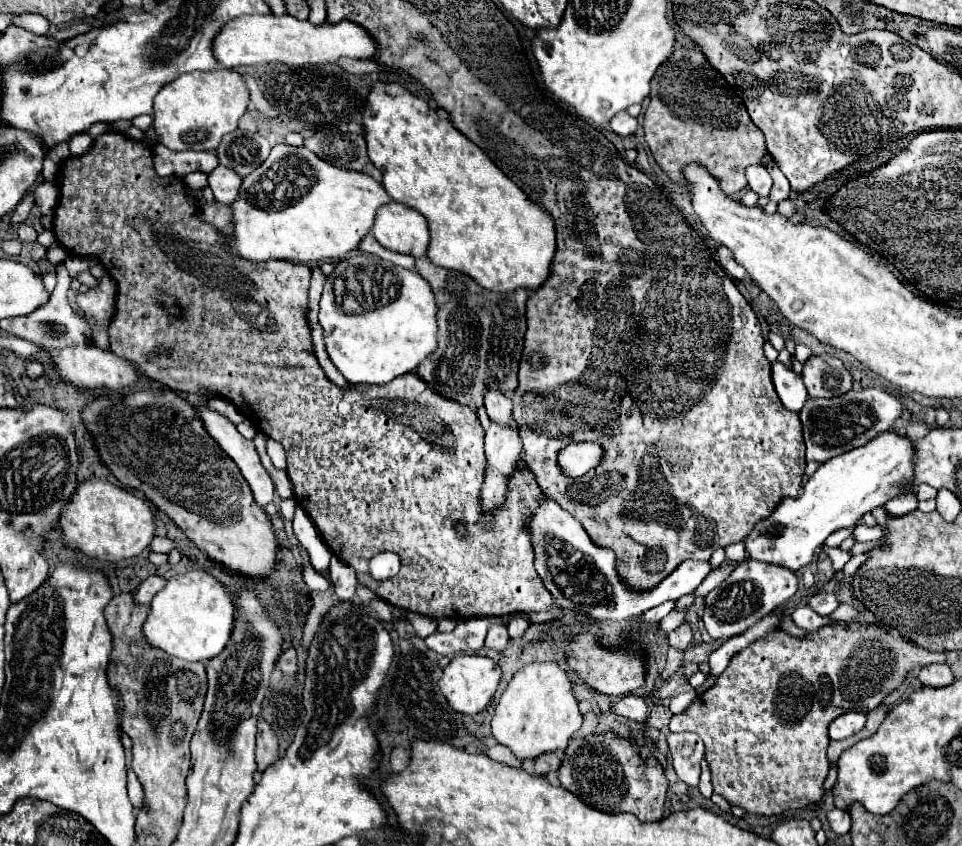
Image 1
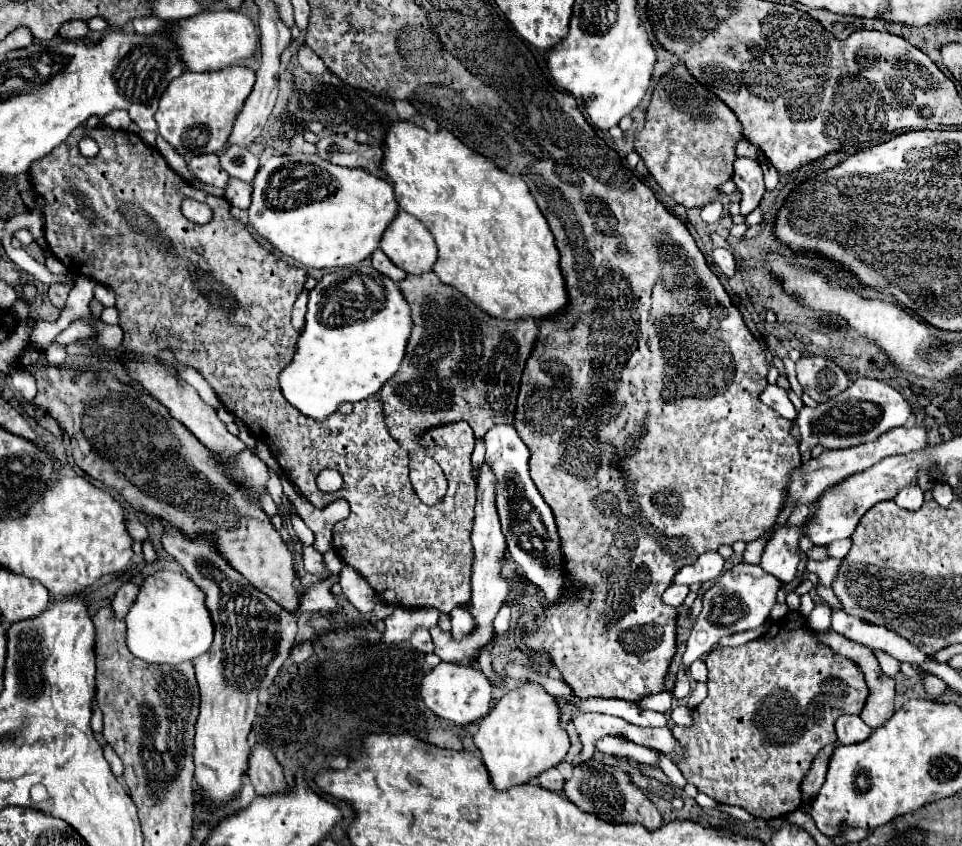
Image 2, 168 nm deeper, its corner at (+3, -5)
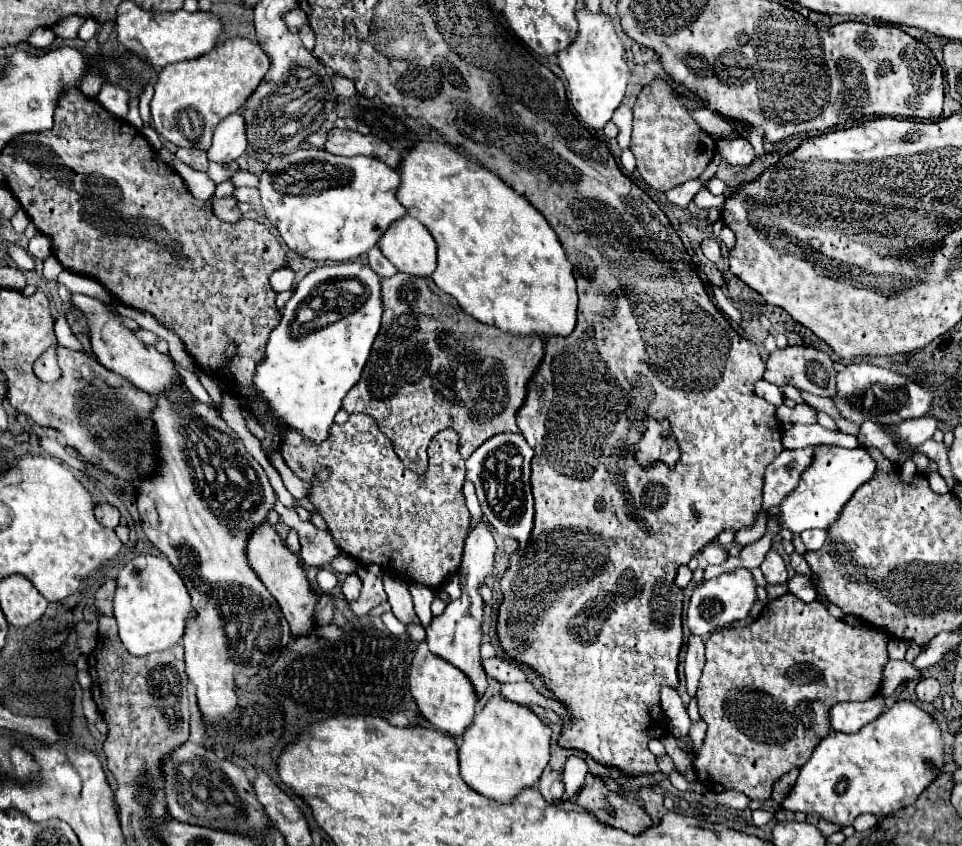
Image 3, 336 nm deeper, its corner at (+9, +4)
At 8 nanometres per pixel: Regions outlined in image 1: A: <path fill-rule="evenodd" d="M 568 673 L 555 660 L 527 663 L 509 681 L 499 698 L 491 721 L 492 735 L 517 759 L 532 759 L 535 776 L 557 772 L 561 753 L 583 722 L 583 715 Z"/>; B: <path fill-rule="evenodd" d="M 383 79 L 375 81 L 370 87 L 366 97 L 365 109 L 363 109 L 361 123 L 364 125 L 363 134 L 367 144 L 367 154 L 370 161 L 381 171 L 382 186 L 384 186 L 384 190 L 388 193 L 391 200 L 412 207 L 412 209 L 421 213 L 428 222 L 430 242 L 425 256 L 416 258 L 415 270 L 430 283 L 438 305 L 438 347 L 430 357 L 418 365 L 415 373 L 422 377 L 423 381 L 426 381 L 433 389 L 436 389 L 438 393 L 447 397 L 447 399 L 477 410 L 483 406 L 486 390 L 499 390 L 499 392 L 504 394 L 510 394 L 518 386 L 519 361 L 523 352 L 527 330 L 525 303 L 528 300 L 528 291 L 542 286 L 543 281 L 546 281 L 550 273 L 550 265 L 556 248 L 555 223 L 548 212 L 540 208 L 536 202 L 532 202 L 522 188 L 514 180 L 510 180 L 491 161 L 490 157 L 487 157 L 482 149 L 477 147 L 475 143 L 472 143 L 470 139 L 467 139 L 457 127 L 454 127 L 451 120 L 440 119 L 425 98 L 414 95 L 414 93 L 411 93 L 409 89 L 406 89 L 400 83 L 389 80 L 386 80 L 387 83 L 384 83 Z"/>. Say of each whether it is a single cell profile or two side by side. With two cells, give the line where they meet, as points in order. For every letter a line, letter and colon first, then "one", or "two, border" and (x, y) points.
A: two, border (560, 753), (556, 751), (544, 752), (533, 760)
B: two, border (425, 256), (439, 266), (471, 276), (491, 291), (512, 291), (518, 287), (527, 291)

